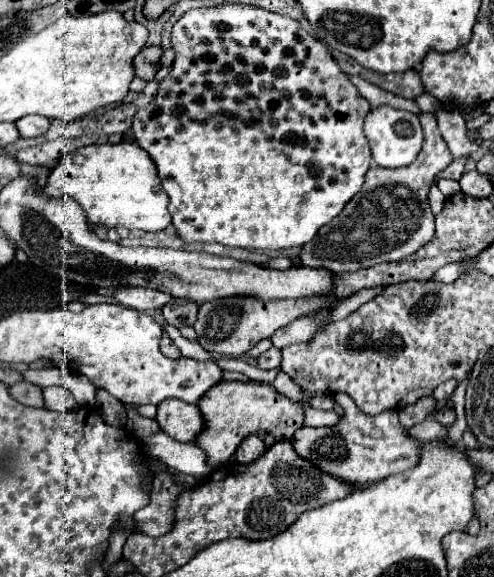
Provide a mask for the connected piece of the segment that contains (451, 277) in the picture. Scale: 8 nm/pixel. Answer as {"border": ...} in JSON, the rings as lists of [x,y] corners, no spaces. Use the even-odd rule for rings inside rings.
{"border":[[[453,263],[440,268],[431,280],[449,284],[457,280],[459,276],[461,276],[461,266],[459,263]]]}

